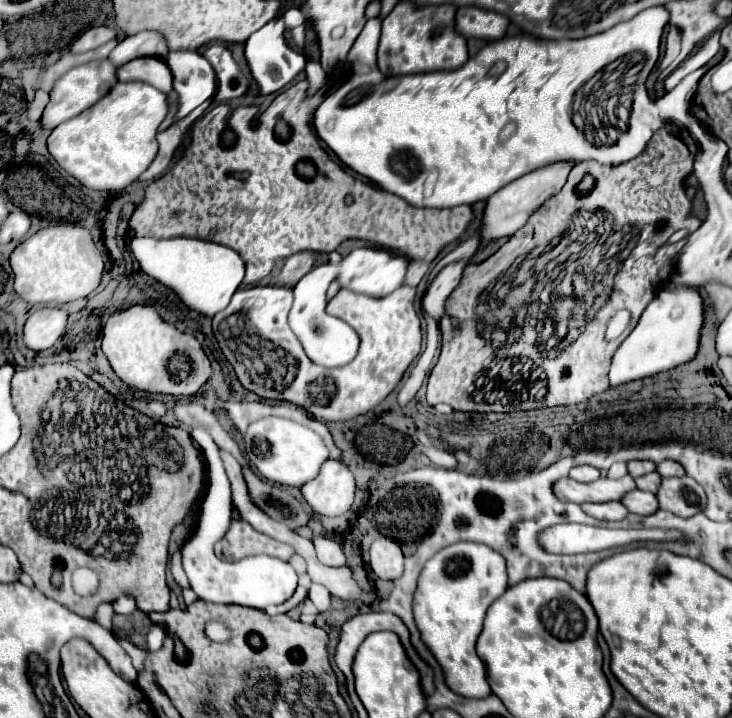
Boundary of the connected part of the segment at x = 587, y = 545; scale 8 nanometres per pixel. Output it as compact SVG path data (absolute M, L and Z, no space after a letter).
M560 523L544 529L538 535L538 543L548 553L586 553L586 551L600 551L610 549L616 545L626 545L636 539L674 539L674 531L662 529L602 529L590 525L574 525L574 523Z

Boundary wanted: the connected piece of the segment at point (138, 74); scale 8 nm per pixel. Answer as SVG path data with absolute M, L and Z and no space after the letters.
M140 57L132 59L126 65L116 69L118 83L148 83L162 93L172 91L172 75L164 61L156 57Z

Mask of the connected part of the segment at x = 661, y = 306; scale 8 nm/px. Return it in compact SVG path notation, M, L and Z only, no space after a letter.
M678 285L676 291L660 291L644 309L636 329L614 353L610 367L610 385L616 387L634 379L656 375L694 359L698 353L698 337L704 319L702 315L704 305L696 289L688 285Z

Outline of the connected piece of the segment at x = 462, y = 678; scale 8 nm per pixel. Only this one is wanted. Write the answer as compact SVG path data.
M454 543L436 553L422 569L414 591L412 613L424 645L444 671L446 685L468 699L490 695L486 669L476 655L476 639L482 631L486 609L506 591L506 563L500 553L480 543Z

